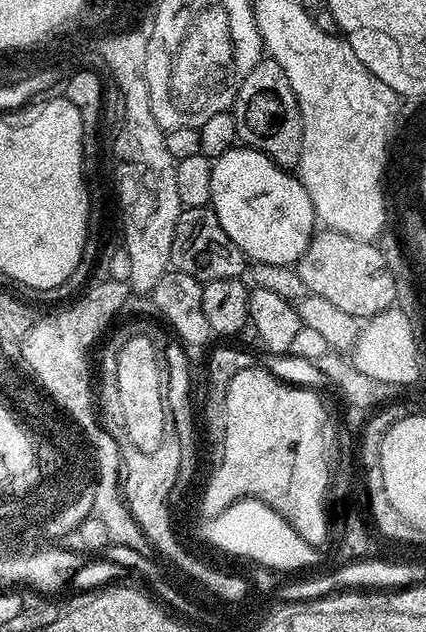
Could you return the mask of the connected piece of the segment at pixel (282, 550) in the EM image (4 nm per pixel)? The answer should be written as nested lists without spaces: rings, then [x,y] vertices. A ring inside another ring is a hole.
[[[256,498],[239,499],[206,521],[203,536],[213,547],[273,570],[305,568],[315,563],[319,554],[316,547],[297,536],[296,530],[277,511]]]

